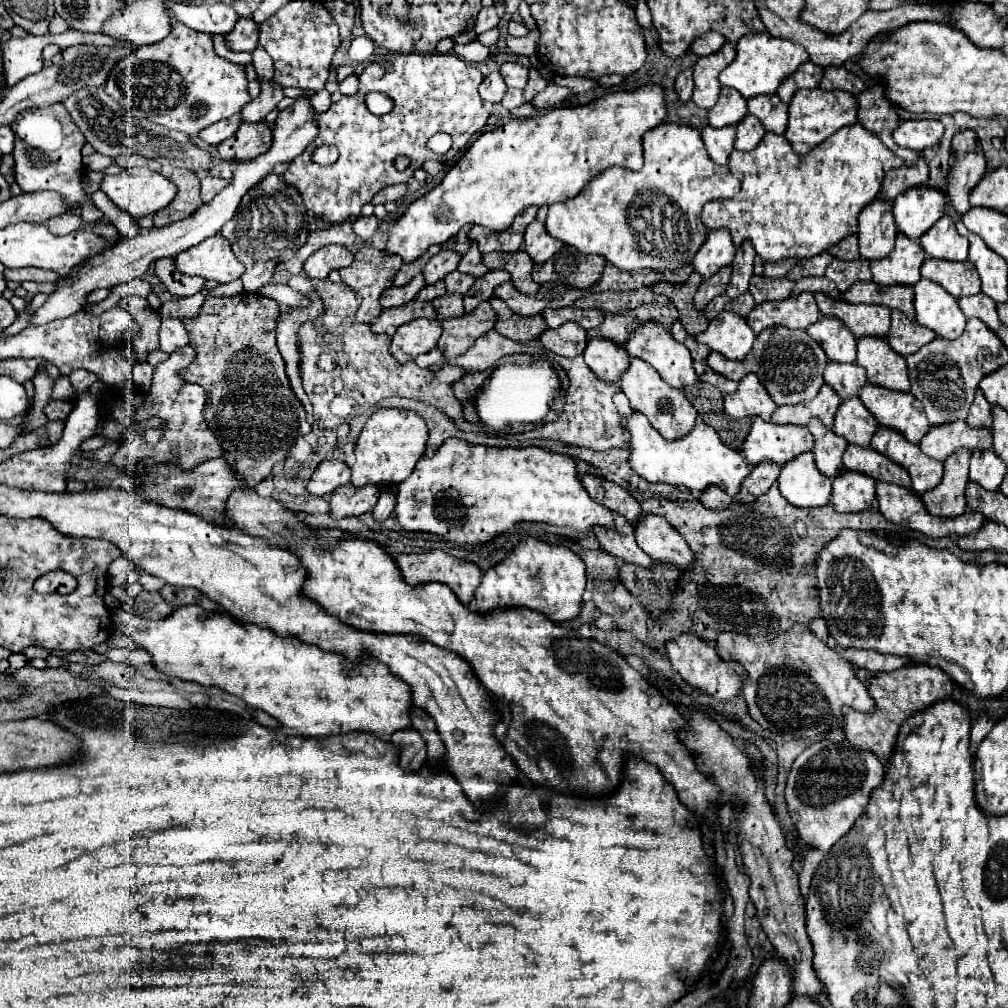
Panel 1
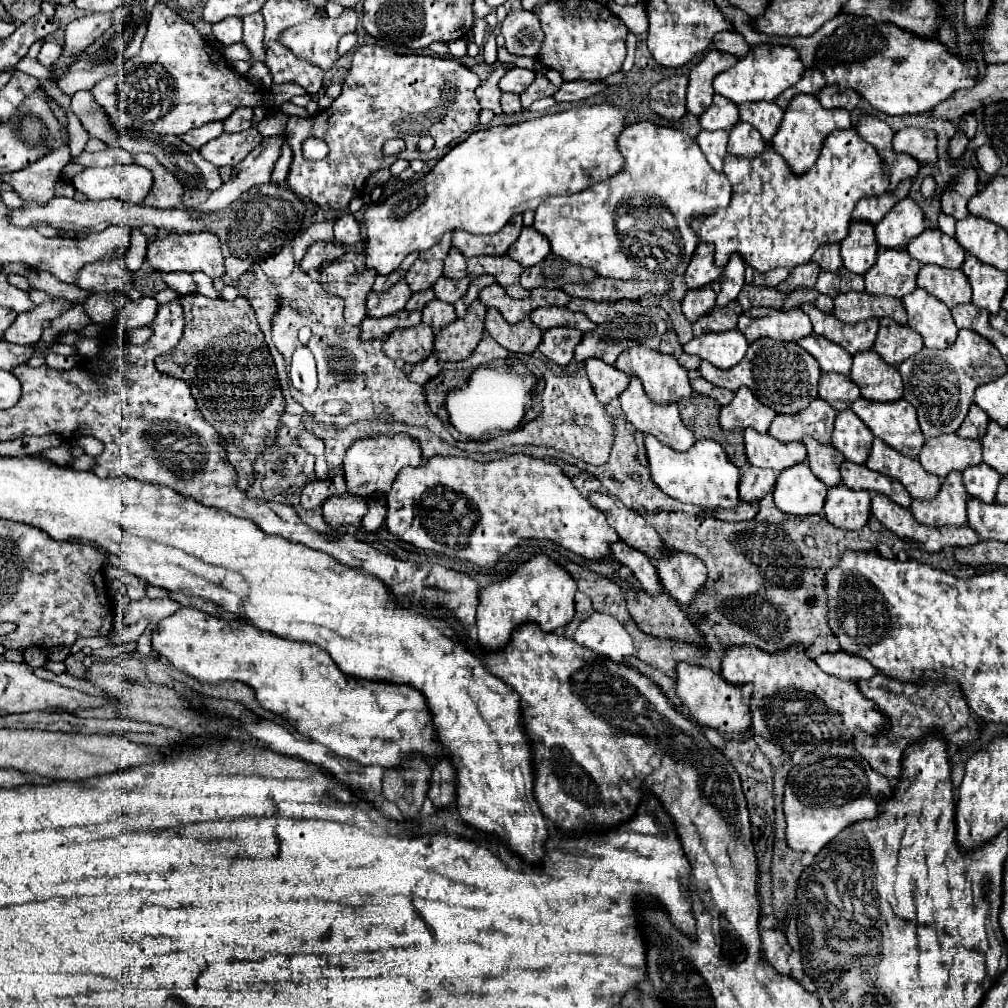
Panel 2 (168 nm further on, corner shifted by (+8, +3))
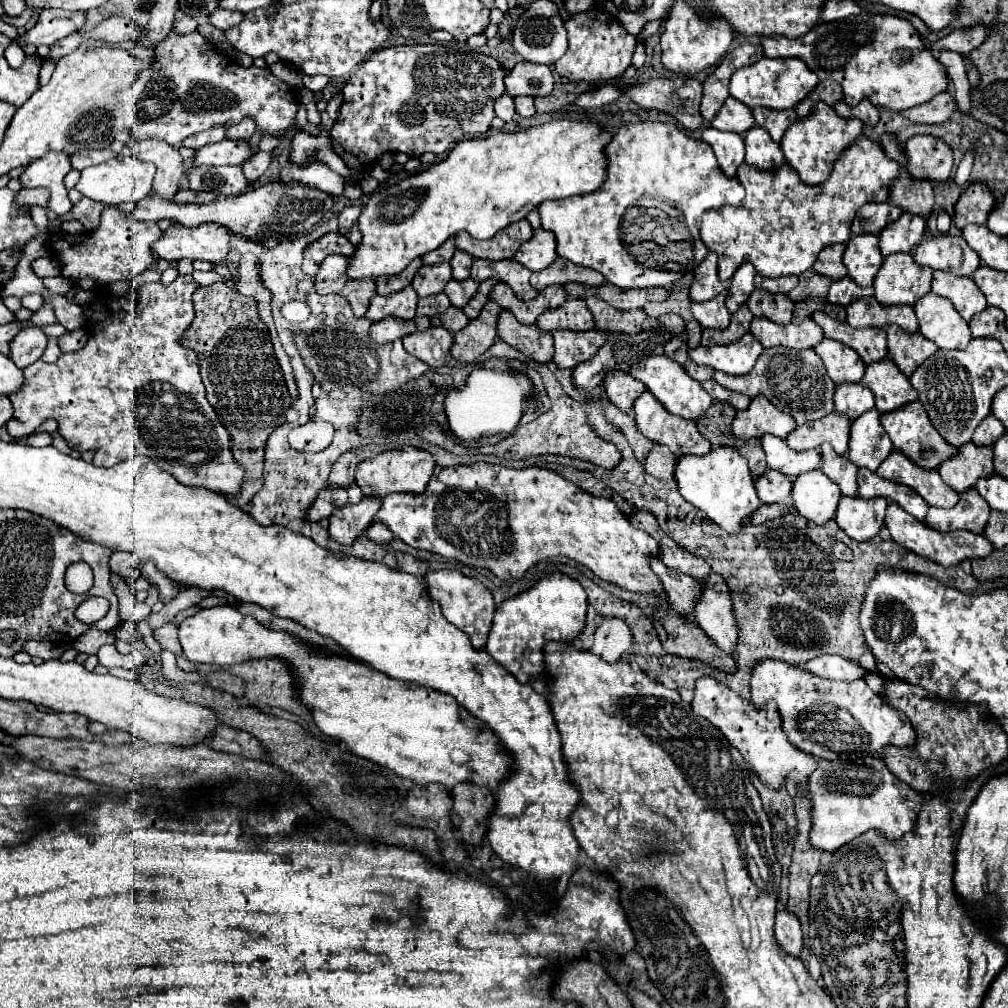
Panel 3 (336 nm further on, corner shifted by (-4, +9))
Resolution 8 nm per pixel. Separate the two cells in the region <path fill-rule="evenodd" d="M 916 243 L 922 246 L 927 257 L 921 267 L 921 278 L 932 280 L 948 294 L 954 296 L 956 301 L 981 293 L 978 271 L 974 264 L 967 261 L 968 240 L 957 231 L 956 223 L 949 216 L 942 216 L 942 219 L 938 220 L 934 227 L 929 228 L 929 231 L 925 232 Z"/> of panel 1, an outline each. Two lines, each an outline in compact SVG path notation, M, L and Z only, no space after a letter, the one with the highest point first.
M942 216L916 243L922 246L927 259L964 262L969 254L967 238L957 231L956 223L949 216Z
M935 258L926 259L921 267L921 278L932 280L954 296L956 301L981 293L978 271L970 261L949 262Z

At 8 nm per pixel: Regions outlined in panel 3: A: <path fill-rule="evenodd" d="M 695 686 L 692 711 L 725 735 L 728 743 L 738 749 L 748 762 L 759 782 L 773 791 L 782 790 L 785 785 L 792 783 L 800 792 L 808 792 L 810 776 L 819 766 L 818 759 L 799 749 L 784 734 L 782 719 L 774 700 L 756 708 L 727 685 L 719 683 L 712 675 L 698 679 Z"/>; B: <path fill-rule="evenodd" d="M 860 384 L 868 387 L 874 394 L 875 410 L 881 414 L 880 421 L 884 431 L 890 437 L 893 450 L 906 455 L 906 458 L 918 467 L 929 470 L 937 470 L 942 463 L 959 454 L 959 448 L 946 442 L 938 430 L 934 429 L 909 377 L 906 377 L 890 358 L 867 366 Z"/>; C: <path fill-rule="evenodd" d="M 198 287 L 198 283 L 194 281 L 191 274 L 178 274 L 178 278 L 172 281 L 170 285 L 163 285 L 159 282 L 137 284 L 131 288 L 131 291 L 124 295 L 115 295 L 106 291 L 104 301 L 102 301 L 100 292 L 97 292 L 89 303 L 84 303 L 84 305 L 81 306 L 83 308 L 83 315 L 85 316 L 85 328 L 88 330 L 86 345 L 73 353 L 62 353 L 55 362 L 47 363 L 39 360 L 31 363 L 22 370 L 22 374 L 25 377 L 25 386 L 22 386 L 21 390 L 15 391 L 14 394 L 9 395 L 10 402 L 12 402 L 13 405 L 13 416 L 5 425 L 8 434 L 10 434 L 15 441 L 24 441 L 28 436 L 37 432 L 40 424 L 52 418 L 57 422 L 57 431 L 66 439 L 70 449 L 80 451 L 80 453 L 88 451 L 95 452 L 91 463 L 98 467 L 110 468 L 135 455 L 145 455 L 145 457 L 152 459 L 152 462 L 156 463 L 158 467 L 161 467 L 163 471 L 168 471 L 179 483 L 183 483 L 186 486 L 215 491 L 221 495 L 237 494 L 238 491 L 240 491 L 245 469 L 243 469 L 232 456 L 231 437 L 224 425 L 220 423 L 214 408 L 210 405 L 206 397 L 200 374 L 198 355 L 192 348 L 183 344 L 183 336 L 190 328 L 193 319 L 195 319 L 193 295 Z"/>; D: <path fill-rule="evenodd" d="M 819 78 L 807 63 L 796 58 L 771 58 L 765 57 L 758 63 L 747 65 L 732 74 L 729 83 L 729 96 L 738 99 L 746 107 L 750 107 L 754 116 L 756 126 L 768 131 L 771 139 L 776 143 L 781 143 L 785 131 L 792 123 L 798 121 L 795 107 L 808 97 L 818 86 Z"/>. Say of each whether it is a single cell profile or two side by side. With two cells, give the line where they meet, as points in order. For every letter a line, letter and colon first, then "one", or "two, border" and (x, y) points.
A: one
B: two, border (917, 400), (908, 402), (889, 413), (881, 414)
C: one
D: two, border (753, 110), (756, 106), (764, 106), (767, 109), (775, 110), (794, 110)

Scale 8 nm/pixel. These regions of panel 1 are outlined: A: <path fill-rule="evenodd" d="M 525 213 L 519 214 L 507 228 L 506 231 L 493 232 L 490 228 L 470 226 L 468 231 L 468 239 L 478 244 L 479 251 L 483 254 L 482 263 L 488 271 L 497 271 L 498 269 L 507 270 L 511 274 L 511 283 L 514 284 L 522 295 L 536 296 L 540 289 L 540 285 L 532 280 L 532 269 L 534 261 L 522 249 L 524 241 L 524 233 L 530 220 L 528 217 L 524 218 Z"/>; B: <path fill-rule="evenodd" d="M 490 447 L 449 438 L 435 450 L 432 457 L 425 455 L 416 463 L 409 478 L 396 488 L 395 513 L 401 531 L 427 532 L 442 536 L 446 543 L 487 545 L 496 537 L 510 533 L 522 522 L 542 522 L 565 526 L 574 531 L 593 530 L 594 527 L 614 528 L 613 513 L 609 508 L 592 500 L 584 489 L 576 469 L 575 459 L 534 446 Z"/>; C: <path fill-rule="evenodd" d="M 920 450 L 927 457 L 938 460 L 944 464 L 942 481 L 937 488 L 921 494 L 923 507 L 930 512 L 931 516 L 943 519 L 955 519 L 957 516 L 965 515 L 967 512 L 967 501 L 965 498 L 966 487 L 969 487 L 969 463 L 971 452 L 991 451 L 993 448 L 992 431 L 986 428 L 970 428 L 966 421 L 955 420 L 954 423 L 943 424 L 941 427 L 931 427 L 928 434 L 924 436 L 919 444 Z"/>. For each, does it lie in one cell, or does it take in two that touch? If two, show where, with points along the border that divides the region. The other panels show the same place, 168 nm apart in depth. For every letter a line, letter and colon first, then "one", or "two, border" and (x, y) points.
A: two, border (521, 249), (515, 251), (490, 251), (483, 255)
B: one
C: two, border (970, 452), (968, 450), (958, 450), (943, 462)

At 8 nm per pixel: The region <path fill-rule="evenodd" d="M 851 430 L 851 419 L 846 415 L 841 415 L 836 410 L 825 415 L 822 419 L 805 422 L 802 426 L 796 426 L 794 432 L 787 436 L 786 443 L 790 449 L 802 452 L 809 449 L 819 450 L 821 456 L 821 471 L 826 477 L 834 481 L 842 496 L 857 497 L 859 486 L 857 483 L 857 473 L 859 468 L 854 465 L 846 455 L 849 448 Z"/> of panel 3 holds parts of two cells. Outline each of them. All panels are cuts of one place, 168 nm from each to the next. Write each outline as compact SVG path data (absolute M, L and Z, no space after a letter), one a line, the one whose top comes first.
M836 410L822 419L805 422L796 426L794 432L787 436L786 443L790 449L802 452L809 449L820 450L823 443L828 443L837 455L846 455L849 448L851 419Z
M823 443L819 452L821 471L838 485L842 496L857 497L859 490L857 483L859 468L857 465L854 465L847 455L837 455L836 451L828 443Z

